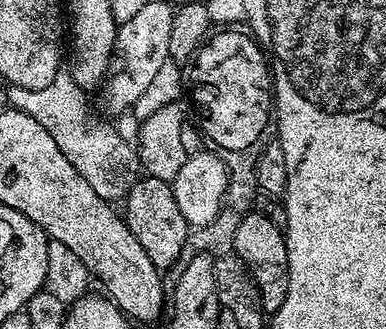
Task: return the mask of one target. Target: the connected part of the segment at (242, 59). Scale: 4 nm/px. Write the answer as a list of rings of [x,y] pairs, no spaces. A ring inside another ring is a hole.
[[[220,29],[205,42],[196,52],[196,84],[192,87],[194,111],[200,114],[200,127],[203,134],[212,135],[216,142],[225,147],[244,147],[245,143],[252,142],[256,133],[274,115],[274,84],[270,70],[270,59],[263,47],[256,42],[251,34],[236,31],[240,29]]]

